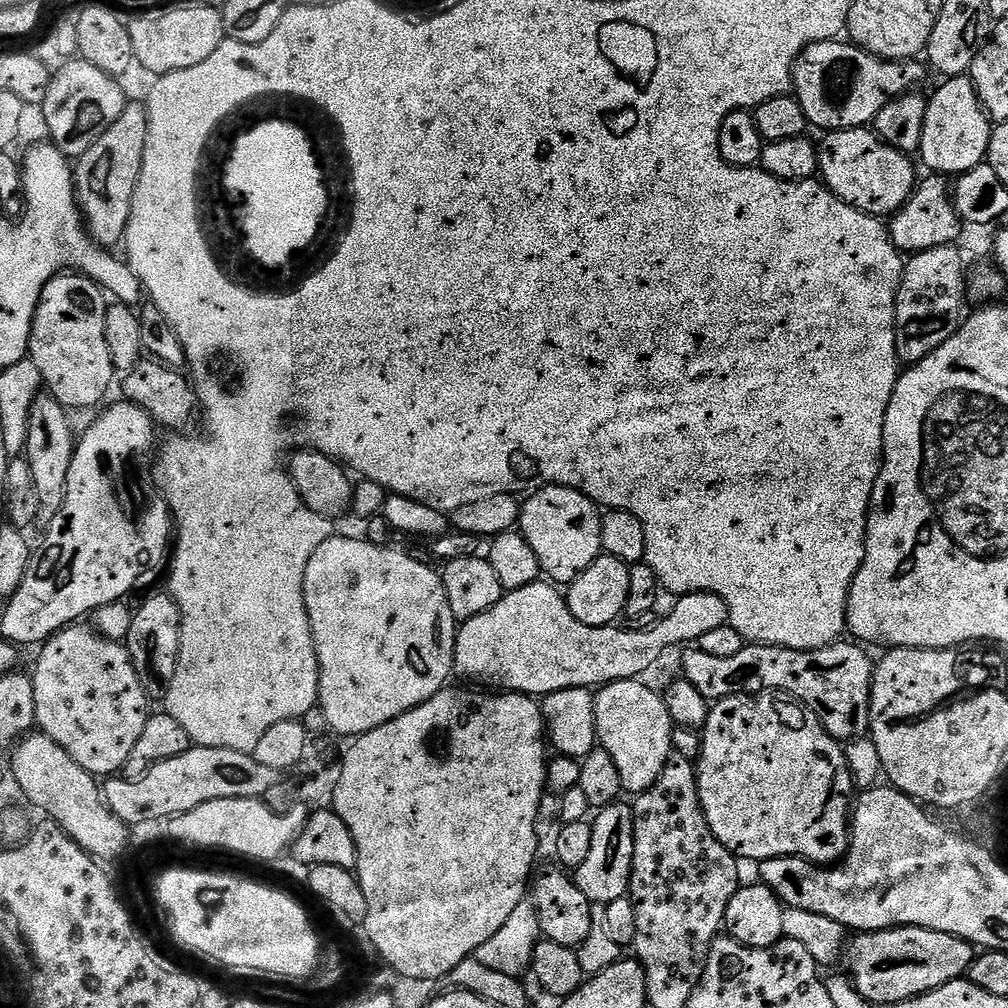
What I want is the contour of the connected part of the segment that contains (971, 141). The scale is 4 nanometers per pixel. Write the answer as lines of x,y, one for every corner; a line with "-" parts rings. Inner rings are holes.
967,75
953,76
945,79
943,83
936,93
931,93
926,110
926,122
922,126
922,142
918,156
919,159
924,159
925,166
933,173
959,174
985,163
994,124
984,107
980,105
976,88

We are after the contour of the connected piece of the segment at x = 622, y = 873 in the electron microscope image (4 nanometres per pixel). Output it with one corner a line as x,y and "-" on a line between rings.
617,802
599,809
591,821
590,855
582,866
574,869
578,890
586,894
593,905
605,906
629,895
634,866
634,822
636,814
631,803

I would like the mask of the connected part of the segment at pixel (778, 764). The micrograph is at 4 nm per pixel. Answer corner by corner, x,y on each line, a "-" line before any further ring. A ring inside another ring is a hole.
768,694
727,696
709,707
696,764
706,822
714,838
741,861
801,856
812,864
835,865
848,853
850,813
854,808
854,781
845,749
807,708
796,702
776,705
771,698

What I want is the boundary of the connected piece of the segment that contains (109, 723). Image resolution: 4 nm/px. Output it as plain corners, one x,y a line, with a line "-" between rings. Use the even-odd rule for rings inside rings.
77,622
57,632
43,645
36,669
30,672
34,686
36,728
48,736
84,772
112,778
123,769
150,715
150,697
134,670
127,647
105,640
91,627

